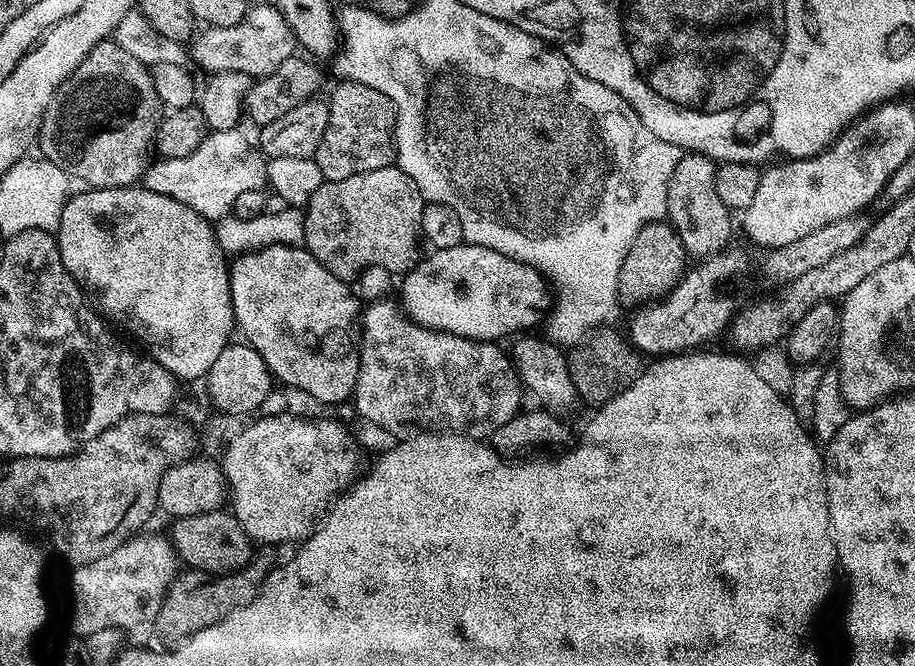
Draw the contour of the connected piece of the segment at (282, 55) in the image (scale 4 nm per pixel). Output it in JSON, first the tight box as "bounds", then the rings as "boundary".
{"bounds":[190,3,298,78],"boundary":[[[275,3],[260,4],[249,7],[245,20],[238,22],[234,26],[204,26],[195,33],[190,44],[190,60],[193,60],[200,68],[205,68],[208,74],[222,71],[240,71],[253,78],[263,78],[269,76],[282,62],[293,59],[298,45],[296,39],[292,37],[292,28],[284,18],[283,12],[276,7]]]}

